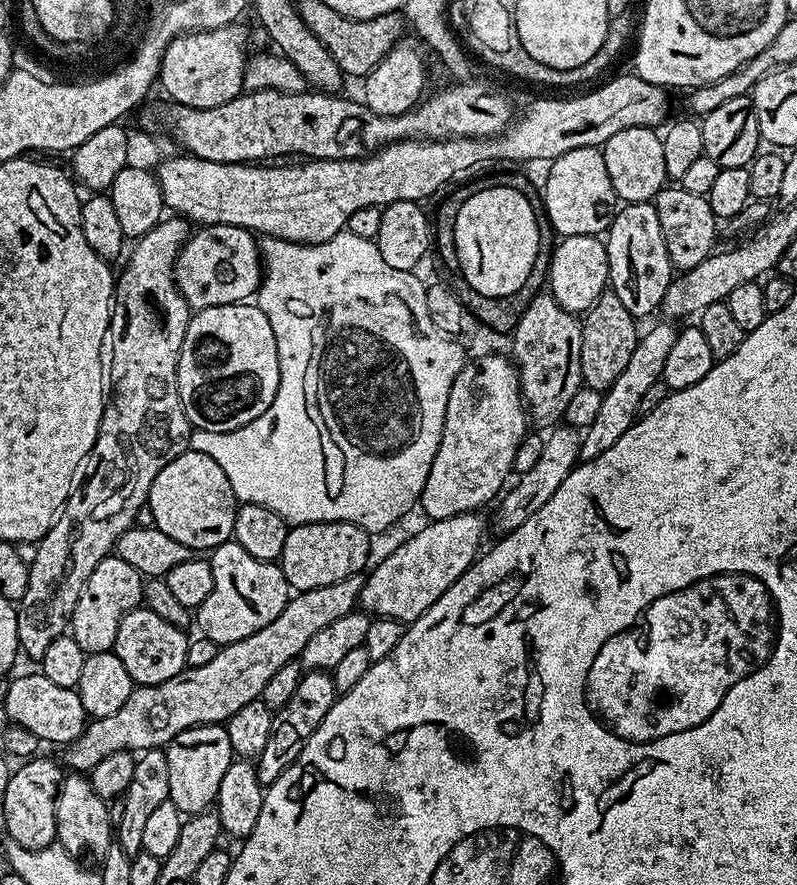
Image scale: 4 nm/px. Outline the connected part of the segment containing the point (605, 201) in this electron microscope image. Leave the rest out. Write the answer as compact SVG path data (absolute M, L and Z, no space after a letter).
M579 148L562 154L547 165L548 177L542 182L542 195L548 217L557 237L600 236L618 211L616 191L606 174L604 153L600 148Z

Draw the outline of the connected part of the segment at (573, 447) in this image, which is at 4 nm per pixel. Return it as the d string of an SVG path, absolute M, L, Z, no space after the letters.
M556 426L544 436L544 449L542 458L538 458L538 463L530 470L519 473L516 488L509 487L507 491L499 497L496 508L496 524L501 529L501 533L507 534L522 526L530 514L542 510L546 502L550 502L550 494L562 486L562 482L567 478L572 469L576 467L580 460L580 442L582 436L575 427Z

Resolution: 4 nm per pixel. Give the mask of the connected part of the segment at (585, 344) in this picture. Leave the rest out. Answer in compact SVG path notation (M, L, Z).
M606 290L594 302L594 306L583 313L580 329L582 330L582 378L583 387L605 389L614 386L618 374L626 370L630 363L630 354L638 339L636 332L637 317L622 306L618 294Z

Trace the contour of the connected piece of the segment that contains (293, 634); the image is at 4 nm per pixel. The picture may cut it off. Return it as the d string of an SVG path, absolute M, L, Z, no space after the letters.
M357 574L342 582L330 582L330 586L318 586L314 590L296 592L282 610L282 614L278 614L278 618L270 622L270 626L262 626L262 630L250 634L250 638L242 638L233 644L223 645L214 654L214 658L206 662L206 666L185 667L184 671L174 674L174 678L166 682L133 687L130 698L126 698L126 702L117 712L106 718L95 718L85 724L84 733L72 744L67 745L65 752L68 753L65 754L63 763L65 765L68 763L73 773L88 774L109 754L115 752L141 754L149 749L163 749L175 736L182 734L182 730L190 730L199 724L224 724L231 716L238 714L238 710L242 710L246 702L259 700L262 690L266 690L266 682L270 682L270 678L274 678L274 674L278 674L282 666L291 664L299 658L302 650L306 650L306 642L310 642L310 638L314 638L318 630L322 630L322 626L330 626L330 622L353 612L357 607L363 585L364 576Z

